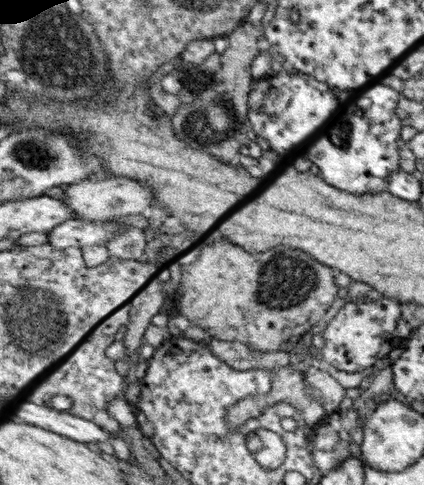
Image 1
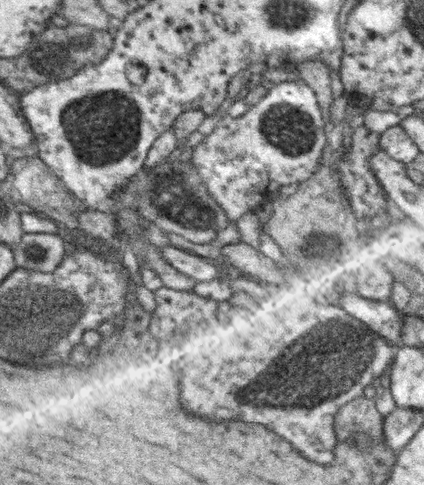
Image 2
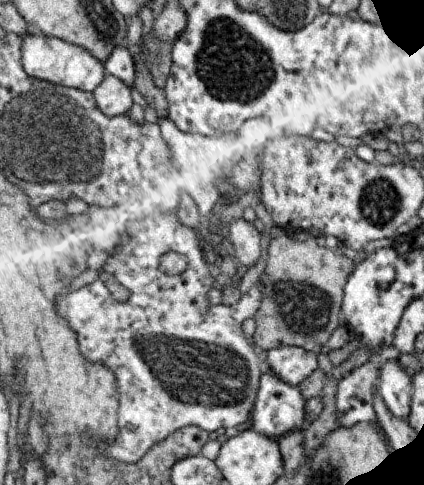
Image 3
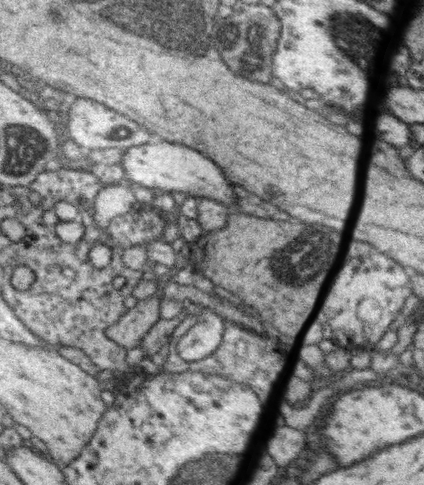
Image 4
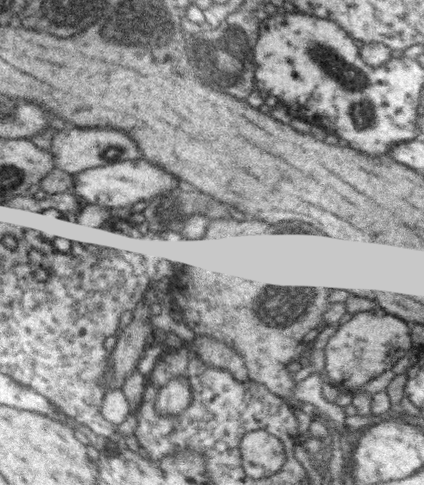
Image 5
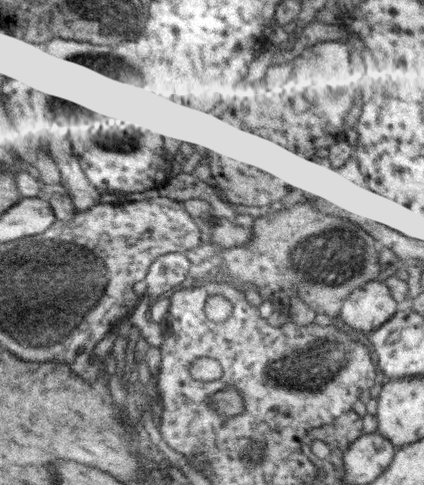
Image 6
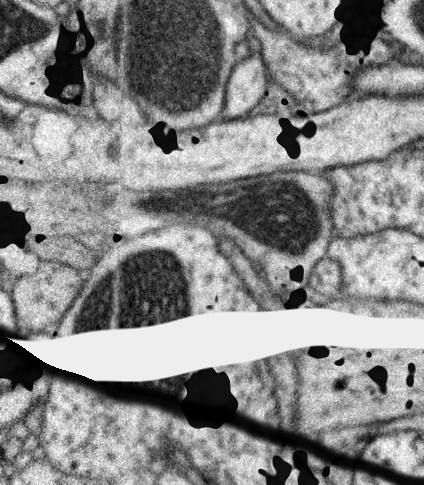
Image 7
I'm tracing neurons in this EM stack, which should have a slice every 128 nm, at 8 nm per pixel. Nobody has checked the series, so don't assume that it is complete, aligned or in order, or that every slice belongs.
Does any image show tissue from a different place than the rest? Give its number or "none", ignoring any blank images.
7

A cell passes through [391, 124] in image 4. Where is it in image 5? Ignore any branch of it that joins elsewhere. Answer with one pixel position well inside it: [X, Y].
[415, 154]

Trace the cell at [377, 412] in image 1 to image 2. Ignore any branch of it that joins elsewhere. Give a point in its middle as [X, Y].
[419, 376]

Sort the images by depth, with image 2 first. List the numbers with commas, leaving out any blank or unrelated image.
2, 3, 6, 1, 5, 4

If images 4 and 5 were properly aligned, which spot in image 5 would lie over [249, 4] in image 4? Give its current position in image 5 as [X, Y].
[224, 17]

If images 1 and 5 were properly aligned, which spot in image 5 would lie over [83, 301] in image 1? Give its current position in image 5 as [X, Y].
[82, 268]

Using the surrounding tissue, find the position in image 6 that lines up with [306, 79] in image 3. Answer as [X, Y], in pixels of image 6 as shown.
[178, 42]

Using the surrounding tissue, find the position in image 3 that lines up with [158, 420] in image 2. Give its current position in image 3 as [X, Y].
[56, 285]

